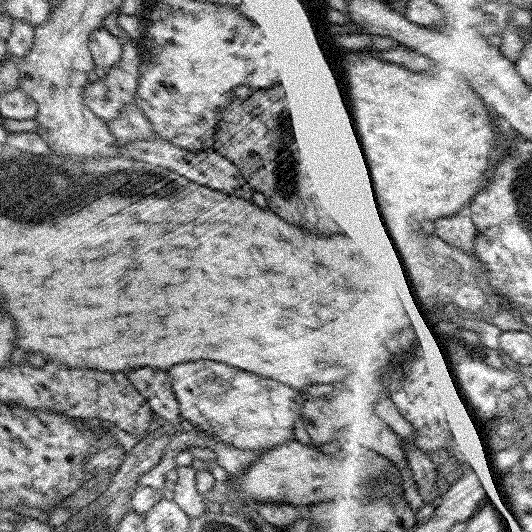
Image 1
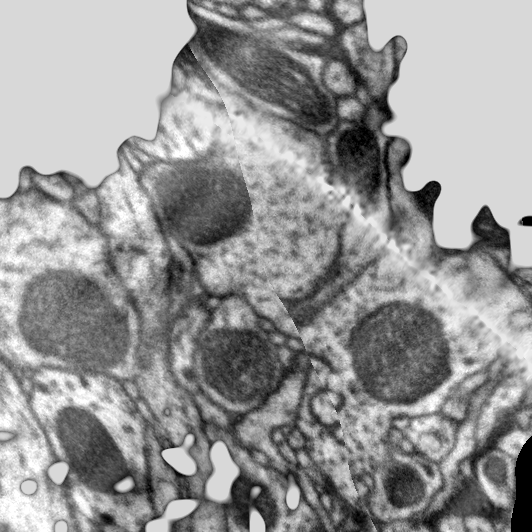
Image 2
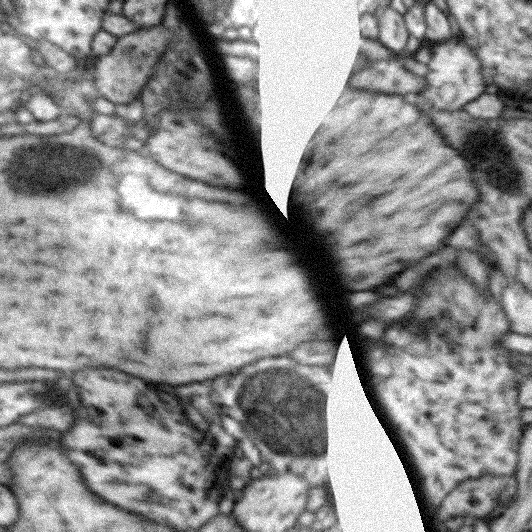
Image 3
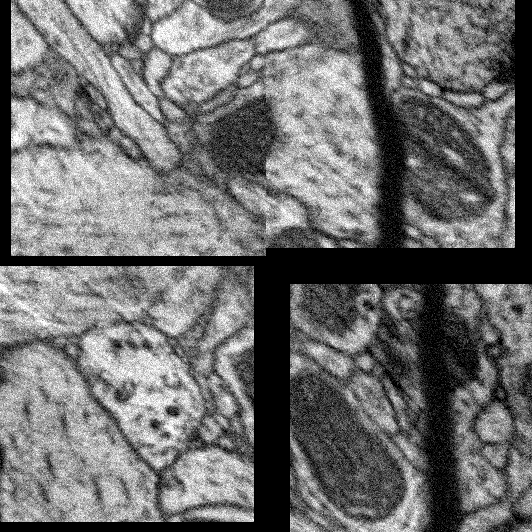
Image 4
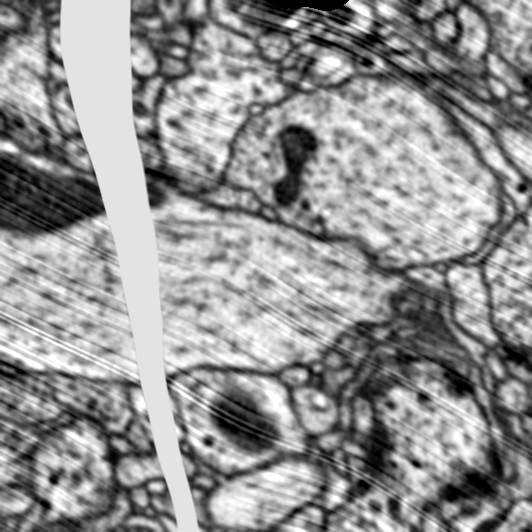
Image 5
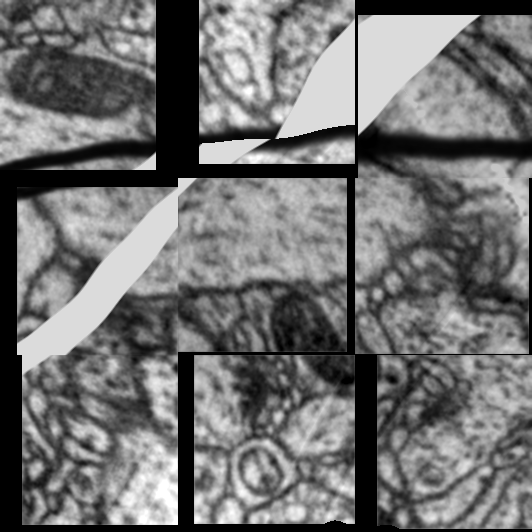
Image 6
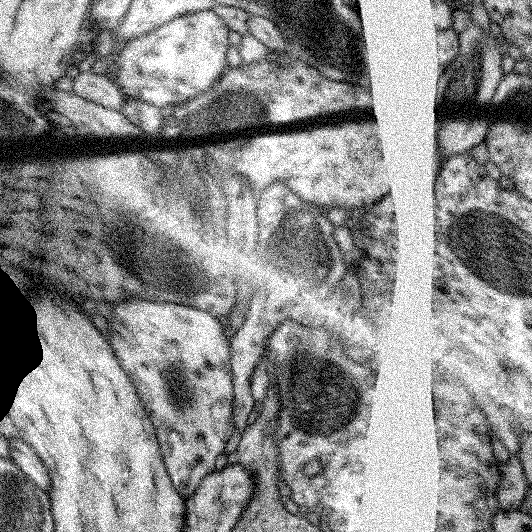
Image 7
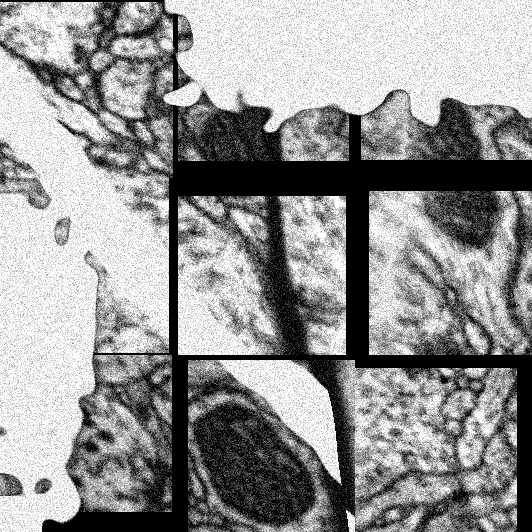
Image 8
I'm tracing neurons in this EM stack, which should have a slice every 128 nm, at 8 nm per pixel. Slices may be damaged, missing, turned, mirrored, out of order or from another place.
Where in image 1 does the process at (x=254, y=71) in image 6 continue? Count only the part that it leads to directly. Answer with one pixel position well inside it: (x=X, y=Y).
(x=196, y=52)

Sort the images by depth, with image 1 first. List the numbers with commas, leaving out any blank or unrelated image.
1, 5, 6, 3, 8, 4, 7, 2

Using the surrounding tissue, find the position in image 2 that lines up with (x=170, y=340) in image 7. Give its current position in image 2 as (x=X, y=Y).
(x=76, y=404)

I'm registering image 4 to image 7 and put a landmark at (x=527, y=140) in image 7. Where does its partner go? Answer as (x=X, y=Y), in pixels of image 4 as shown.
(x=460, y=209)

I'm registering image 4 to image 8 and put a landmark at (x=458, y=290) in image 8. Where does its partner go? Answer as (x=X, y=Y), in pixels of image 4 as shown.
(x=466, y=288)

